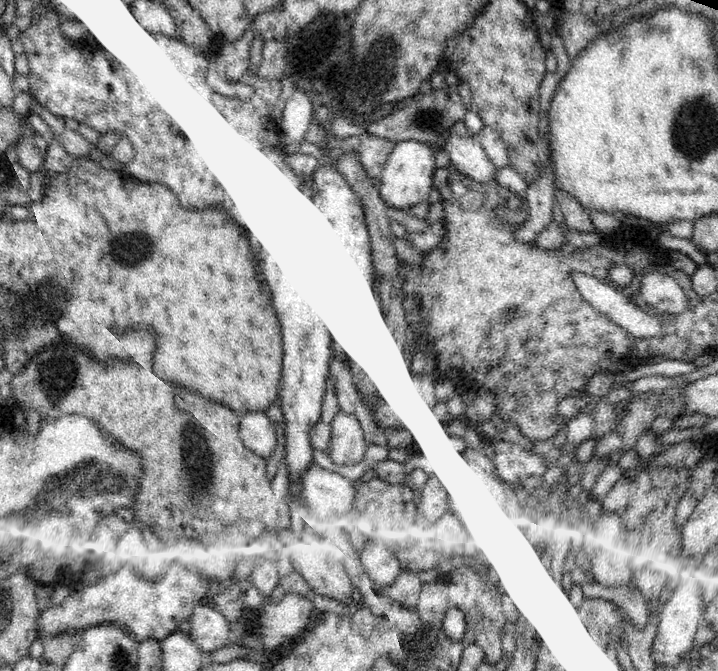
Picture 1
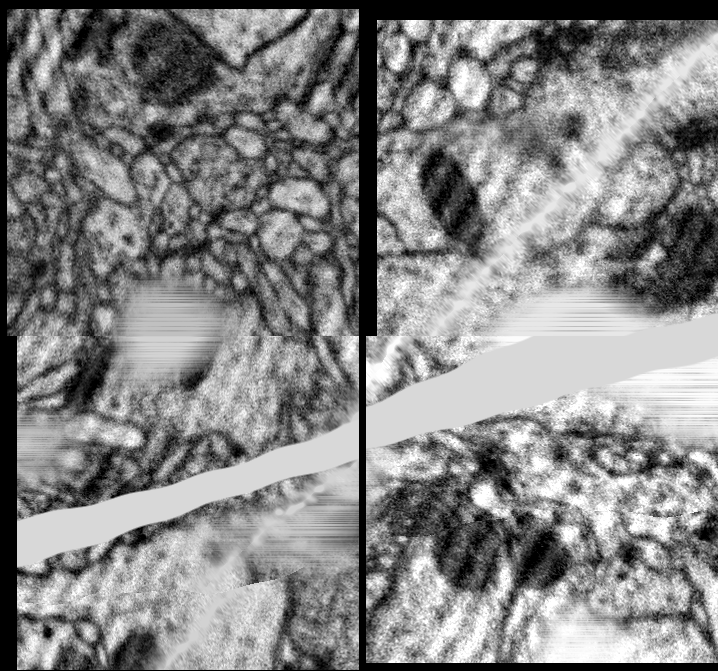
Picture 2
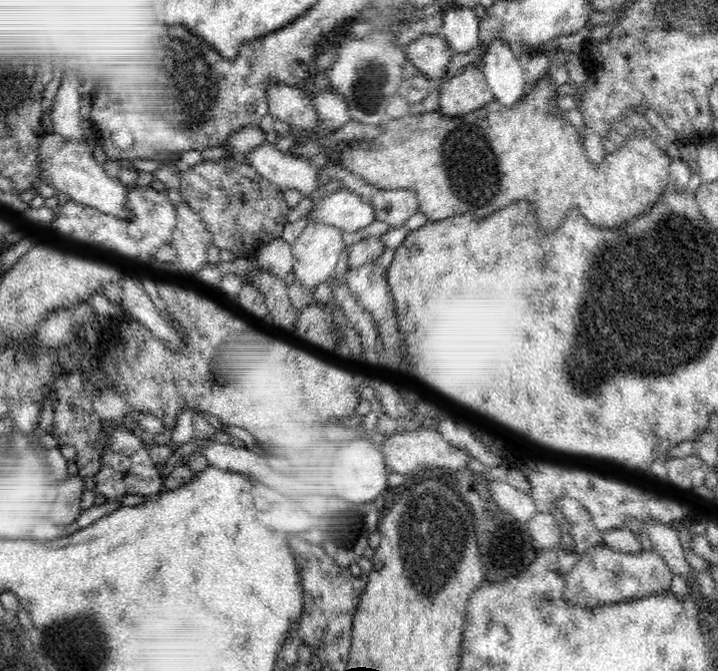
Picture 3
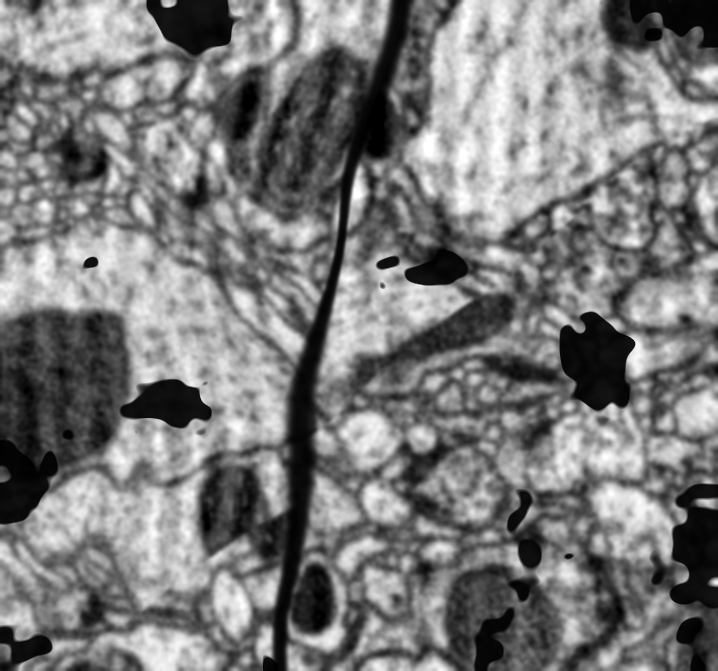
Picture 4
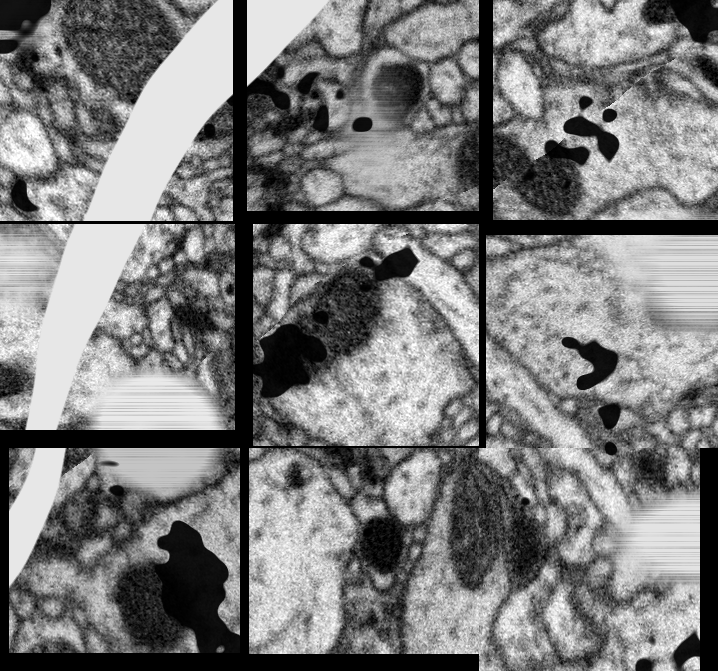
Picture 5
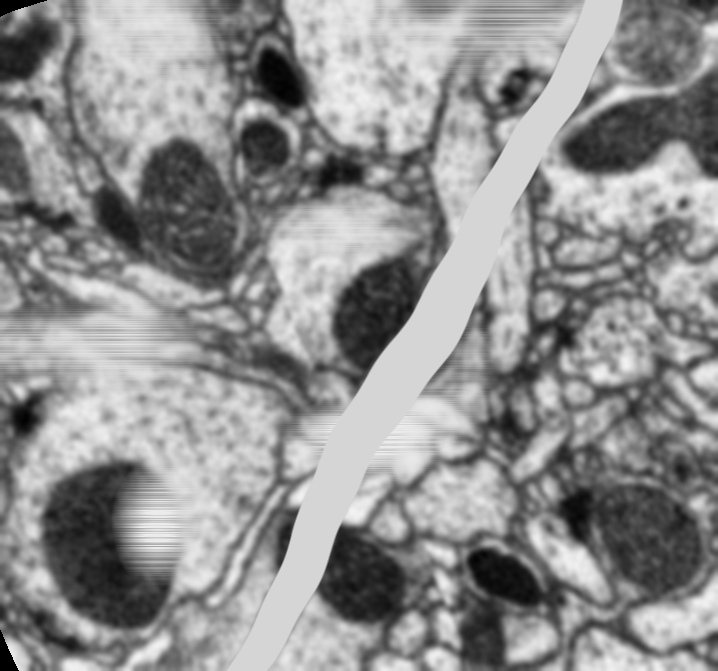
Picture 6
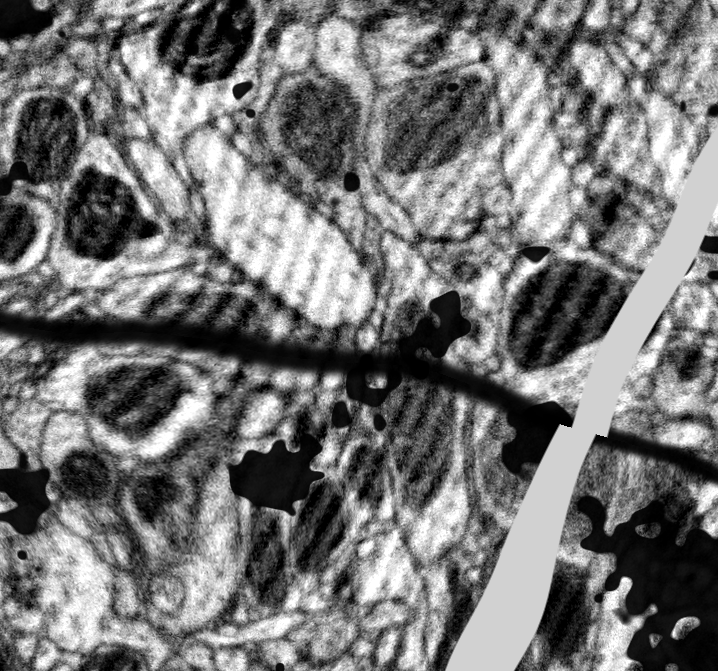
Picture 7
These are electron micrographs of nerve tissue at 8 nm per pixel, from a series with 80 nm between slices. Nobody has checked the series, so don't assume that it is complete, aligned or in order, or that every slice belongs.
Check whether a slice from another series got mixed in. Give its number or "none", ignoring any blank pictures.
7

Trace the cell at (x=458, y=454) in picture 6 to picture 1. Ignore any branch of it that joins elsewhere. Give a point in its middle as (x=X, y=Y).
(x=380, y=565)

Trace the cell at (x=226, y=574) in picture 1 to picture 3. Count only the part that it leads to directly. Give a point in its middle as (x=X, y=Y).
(x=466, y=92)

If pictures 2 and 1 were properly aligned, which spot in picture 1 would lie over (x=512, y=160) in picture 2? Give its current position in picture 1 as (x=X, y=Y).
(x=127, y=476)

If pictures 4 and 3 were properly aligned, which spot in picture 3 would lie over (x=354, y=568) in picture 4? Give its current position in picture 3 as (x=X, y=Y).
(x=320, y=116)

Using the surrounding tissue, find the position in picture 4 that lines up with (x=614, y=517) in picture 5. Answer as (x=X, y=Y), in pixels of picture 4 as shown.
(x=128, y=132)

